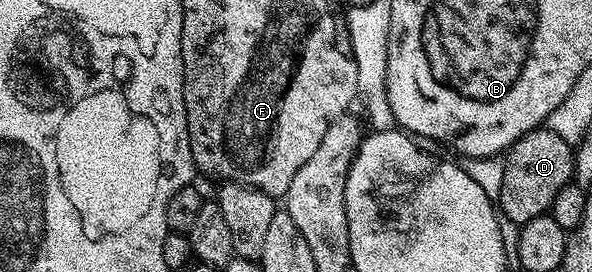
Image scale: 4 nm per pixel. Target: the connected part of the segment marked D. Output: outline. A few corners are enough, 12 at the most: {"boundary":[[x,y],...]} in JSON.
{"boundary":[[553,130],[504,155],[500,213],[524,224],[575,178],[575,150]]}

